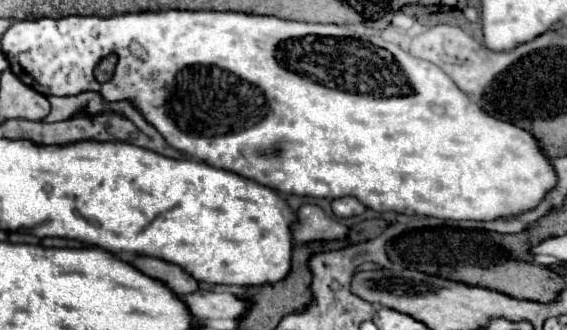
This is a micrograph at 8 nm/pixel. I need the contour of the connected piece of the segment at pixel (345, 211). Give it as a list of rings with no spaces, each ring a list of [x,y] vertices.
[[[341,197],[341,199],[333,199],[331,201],[333,213],[337,217],[353,217],[353,215],[361,215],[365,211],[365,205],[359,203],[355,197]]]

